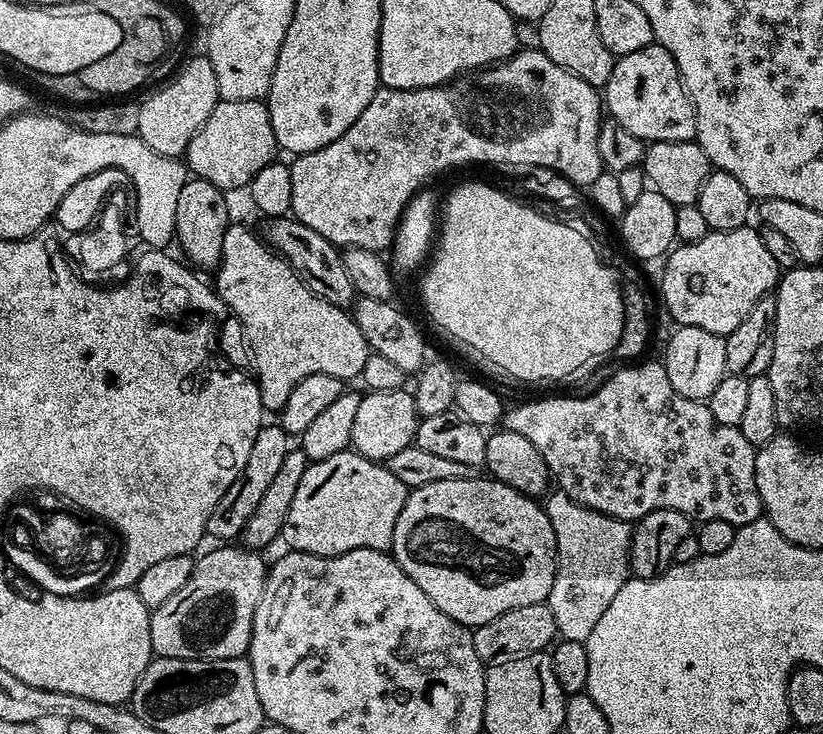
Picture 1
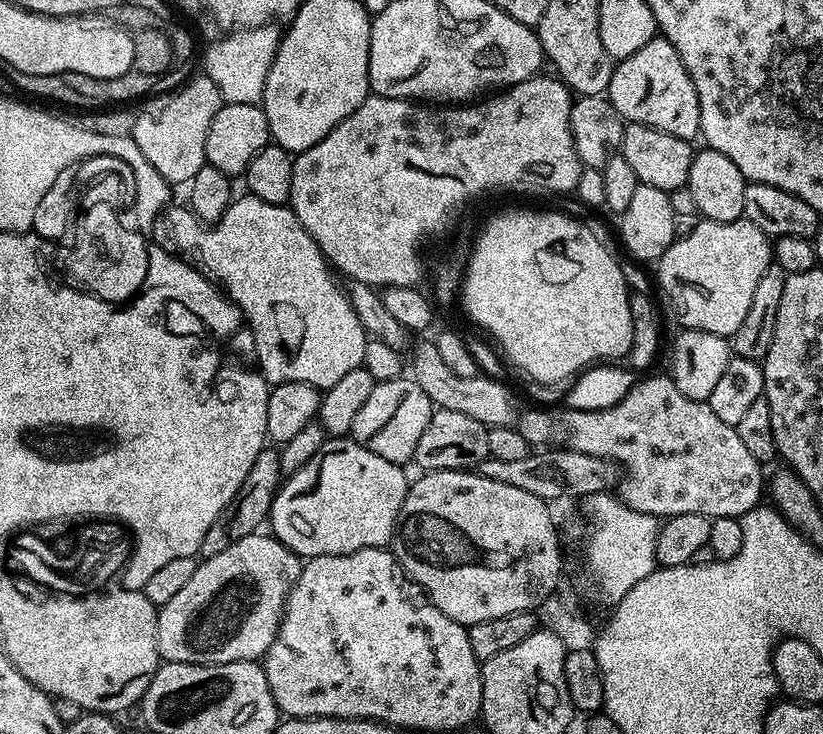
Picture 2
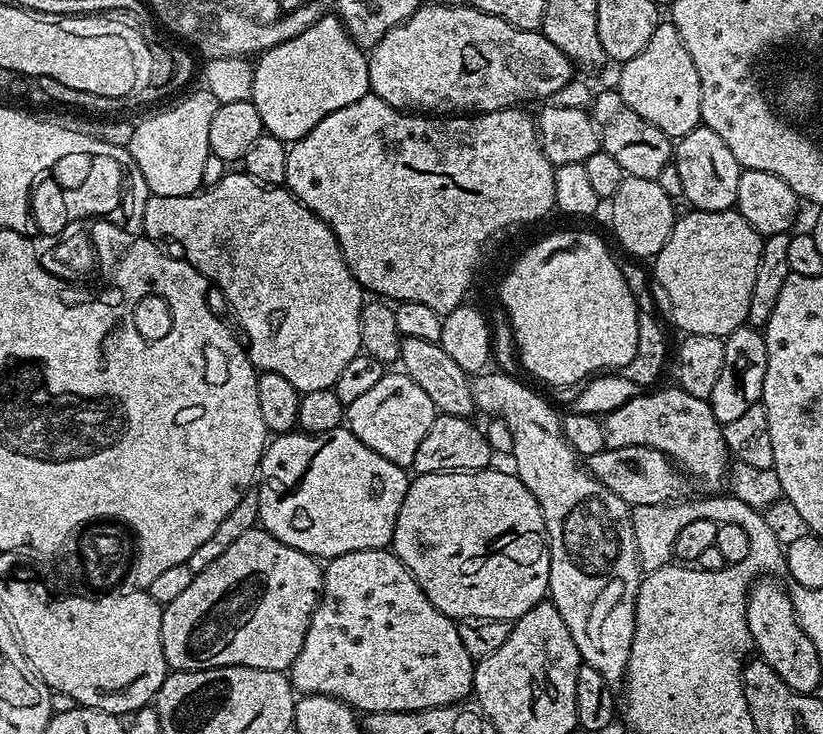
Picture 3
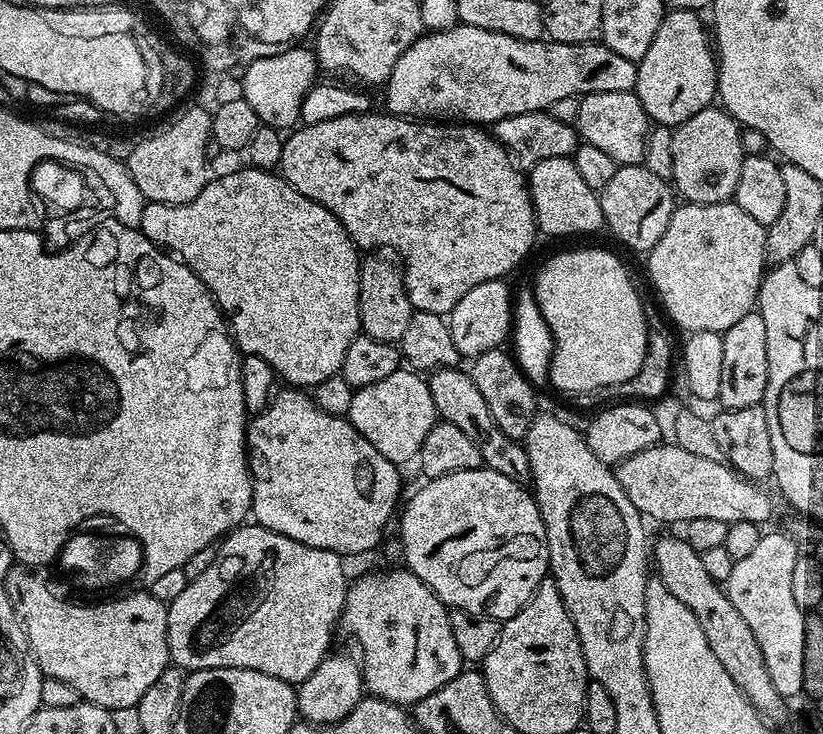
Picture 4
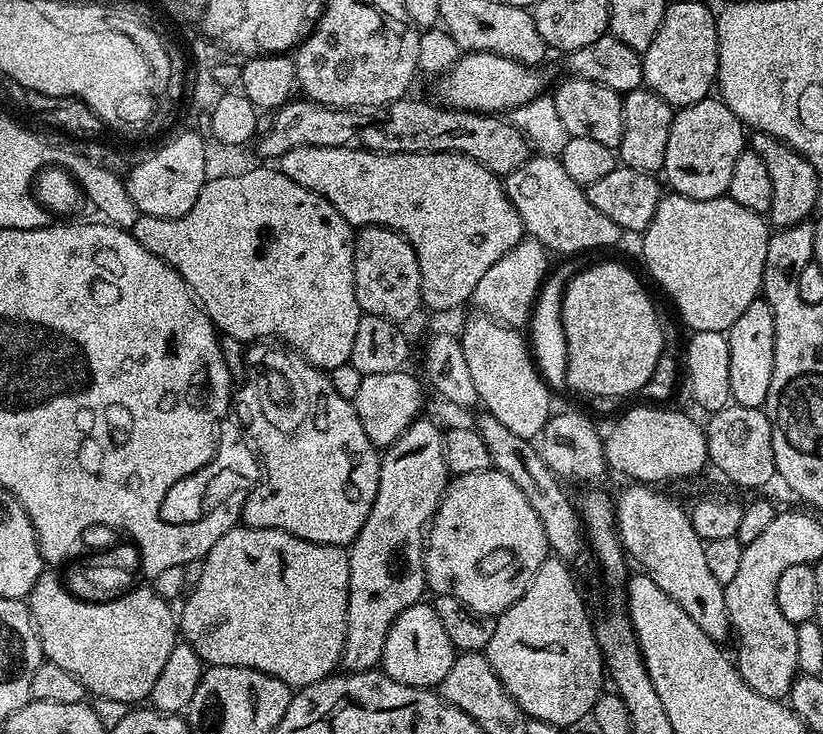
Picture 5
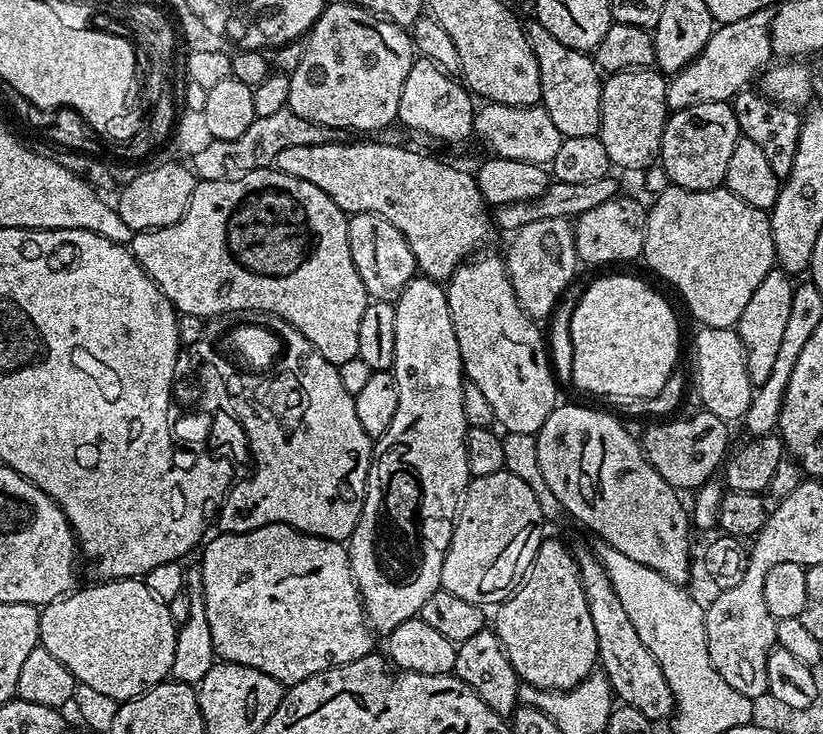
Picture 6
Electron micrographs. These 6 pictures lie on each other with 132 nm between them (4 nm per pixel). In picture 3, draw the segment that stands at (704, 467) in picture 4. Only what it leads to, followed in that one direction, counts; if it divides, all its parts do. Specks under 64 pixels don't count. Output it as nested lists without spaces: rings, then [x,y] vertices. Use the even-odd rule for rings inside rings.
[[[606,446],[598,454],[587,457],[586,467],[595,480],[606,486],[606,490],[618,494],[618,498],[632,508],[671,504],[683,497],[680,495],[684,492],[686,480],[680,469],[668,459],[667,454],[650,446]]]

